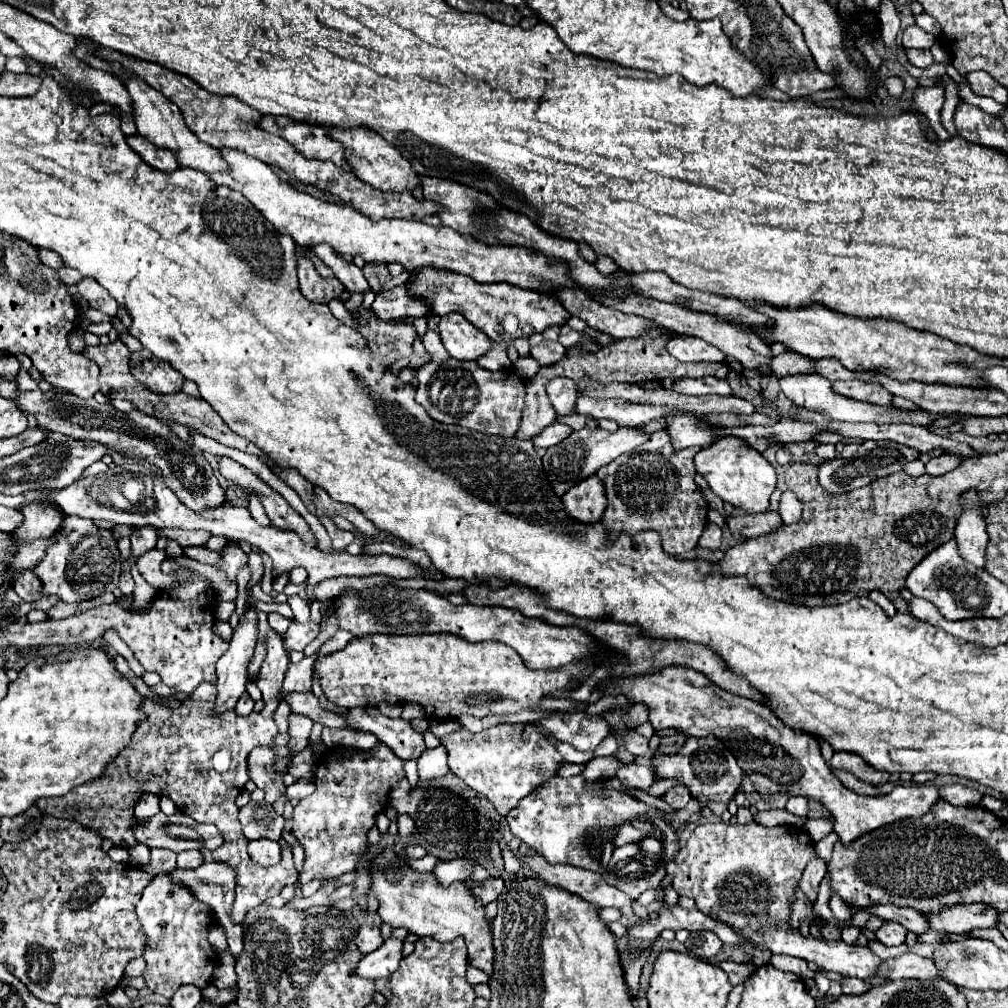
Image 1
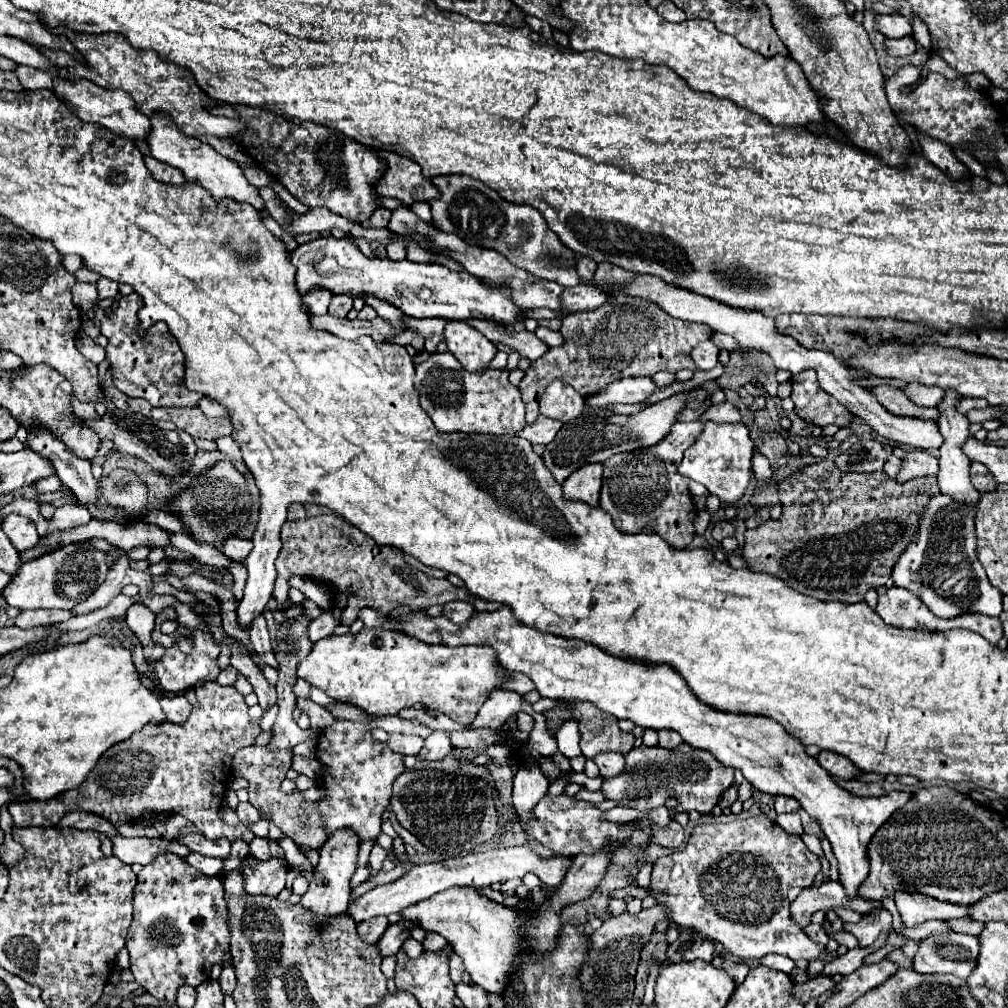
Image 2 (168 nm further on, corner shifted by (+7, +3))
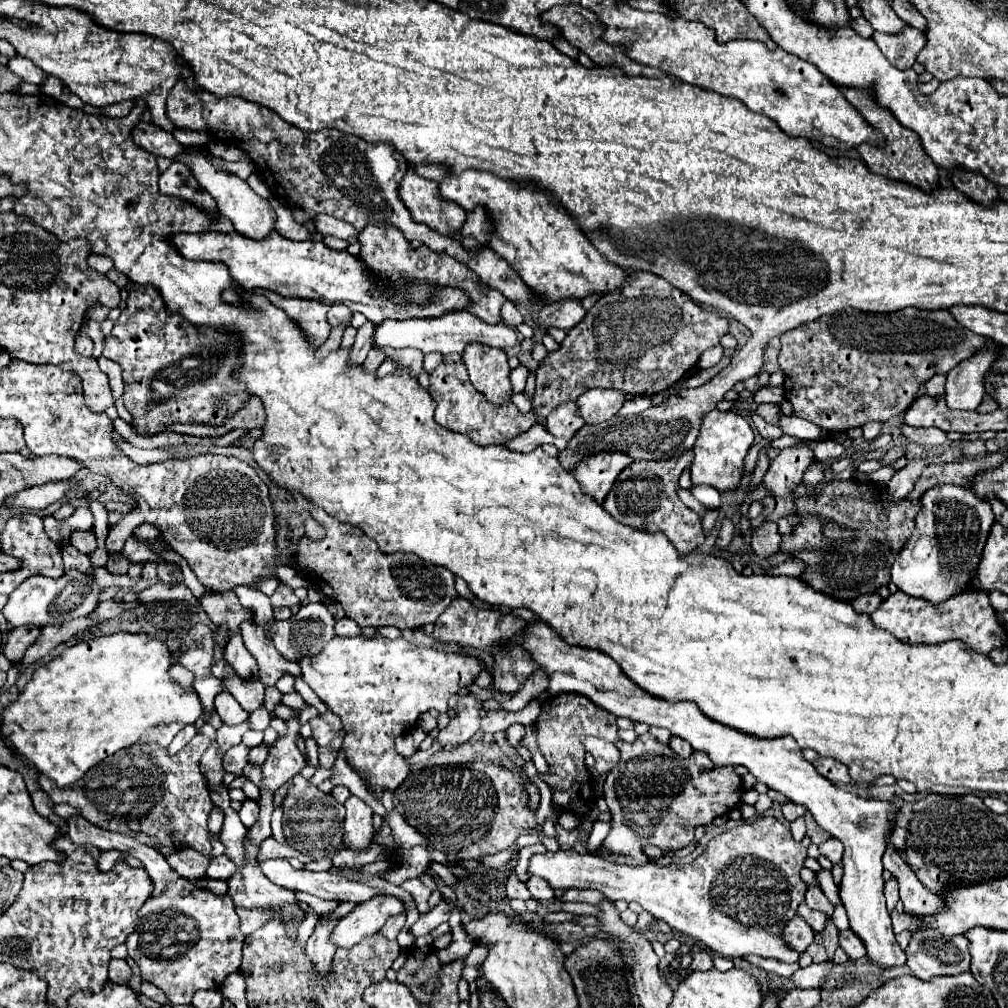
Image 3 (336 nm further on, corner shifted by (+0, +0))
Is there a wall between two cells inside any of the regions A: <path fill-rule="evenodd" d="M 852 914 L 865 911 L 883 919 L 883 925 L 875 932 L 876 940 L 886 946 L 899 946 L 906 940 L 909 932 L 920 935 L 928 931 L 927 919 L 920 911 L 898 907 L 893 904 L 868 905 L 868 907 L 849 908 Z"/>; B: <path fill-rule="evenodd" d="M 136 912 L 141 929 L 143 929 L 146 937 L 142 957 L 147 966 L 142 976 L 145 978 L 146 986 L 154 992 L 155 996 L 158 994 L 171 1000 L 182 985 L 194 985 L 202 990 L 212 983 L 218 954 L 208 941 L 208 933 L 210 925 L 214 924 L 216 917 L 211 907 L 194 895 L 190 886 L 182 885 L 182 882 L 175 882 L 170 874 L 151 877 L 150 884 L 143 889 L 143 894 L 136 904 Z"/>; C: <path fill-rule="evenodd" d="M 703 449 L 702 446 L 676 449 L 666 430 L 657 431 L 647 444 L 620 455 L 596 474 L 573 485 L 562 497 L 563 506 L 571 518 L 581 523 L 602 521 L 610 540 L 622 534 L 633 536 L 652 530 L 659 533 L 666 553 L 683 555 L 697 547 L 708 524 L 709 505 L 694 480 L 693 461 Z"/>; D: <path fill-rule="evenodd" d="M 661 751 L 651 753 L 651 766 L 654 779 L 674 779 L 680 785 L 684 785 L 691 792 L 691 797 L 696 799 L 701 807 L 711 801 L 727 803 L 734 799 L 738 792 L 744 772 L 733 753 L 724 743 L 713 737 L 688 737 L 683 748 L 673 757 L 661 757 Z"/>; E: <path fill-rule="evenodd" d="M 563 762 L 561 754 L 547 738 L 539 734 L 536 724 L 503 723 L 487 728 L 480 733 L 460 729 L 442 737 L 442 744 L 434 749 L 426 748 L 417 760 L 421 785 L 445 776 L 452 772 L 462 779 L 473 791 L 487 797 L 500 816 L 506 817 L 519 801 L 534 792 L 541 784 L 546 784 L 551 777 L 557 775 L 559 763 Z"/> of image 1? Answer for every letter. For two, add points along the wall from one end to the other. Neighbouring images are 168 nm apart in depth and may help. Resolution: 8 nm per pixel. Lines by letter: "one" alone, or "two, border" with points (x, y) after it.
A: two, border (883, 922), (886, 920), (896, 921), (907, 931)
B: one
C: two, border (597, 474), (603, 484), (607, 502), (601, 516), (602, 520)
D: one
E: two, border (442, 743), (447, 752), (447, 765), (450, 771)

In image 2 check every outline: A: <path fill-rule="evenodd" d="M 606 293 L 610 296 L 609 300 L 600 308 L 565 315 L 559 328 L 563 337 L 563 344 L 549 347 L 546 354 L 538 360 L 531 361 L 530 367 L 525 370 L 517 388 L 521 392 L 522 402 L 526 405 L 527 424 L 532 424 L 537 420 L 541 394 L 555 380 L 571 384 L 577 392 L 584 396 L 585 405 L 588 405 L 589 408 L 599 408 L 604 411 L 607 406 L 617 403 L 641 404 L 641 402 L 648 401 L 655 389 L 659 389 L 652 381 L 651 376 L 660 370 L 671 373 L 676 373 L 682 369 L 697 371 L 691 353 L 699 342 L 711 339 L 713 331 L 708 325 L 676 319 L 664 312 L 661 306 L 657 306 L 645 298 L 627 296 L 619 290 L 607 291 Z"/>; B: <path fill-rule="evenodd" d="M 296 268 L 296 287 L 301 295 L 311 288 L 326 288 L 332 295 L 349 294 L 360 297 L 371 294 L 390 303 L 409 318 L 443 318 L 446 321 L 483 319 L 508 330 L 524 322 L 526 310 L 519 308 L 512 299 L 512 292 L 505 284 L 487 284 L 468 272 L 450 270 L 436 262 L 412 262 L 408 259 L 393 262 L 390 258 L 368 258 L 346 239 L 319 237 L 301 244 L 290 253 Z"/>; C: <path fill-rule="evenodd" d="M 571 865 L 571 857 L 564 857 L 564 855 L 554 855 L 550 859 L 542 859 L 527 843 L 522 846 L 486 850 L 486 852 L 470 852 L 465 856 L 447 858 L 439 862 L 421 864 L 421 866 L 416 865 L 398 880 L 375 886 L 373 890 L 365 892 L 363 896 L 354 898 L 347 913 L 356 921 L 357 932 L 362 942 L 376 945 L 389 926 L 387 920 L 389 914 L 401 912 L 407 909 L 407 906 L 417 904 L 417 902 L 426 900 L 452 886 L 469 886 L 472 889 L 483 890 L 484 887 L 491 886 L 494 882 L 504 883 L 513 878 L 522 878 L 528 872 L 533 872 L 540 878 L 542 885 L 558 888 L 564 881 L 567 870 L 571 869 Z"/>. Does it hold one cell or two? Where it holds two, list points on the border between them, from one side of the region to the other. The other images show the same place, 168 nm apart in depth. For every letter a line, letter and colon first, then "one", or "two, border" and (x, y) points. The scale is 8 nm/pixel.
A: two, border (650, 377), (639, 375), (615, 379), (603, 389), (590, 394), (585, 399)
B: one
C: two, border (386, 916), (376, 915), (357, 923)

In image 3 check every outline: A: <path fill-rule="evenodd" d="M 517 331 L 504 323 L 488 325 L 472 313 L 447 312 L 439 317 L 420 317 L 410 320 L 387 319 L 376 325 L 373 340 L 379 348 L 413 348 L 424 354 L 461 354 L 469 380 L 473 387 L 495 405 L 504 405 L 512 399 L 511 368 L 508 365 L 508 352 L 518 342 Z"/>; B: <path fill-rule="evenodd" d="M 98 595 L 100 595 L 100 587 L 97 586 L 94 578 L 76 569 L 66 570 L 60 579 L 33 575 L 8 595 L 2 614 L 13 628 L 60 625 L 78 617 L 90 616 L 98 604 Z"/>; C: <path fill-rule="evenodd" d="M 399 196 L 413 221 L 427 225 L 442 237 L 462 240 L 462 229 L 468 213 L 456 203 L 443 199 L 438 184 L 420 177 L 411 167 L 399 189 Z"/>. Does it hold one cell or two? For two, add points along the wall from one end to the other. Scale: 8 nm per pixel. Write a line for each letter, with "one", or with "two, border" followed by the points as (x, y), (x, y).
A: two, border (508, 351), (482, 343), (471, 343), (462, 351), (462, 354)
B: one
C: one

